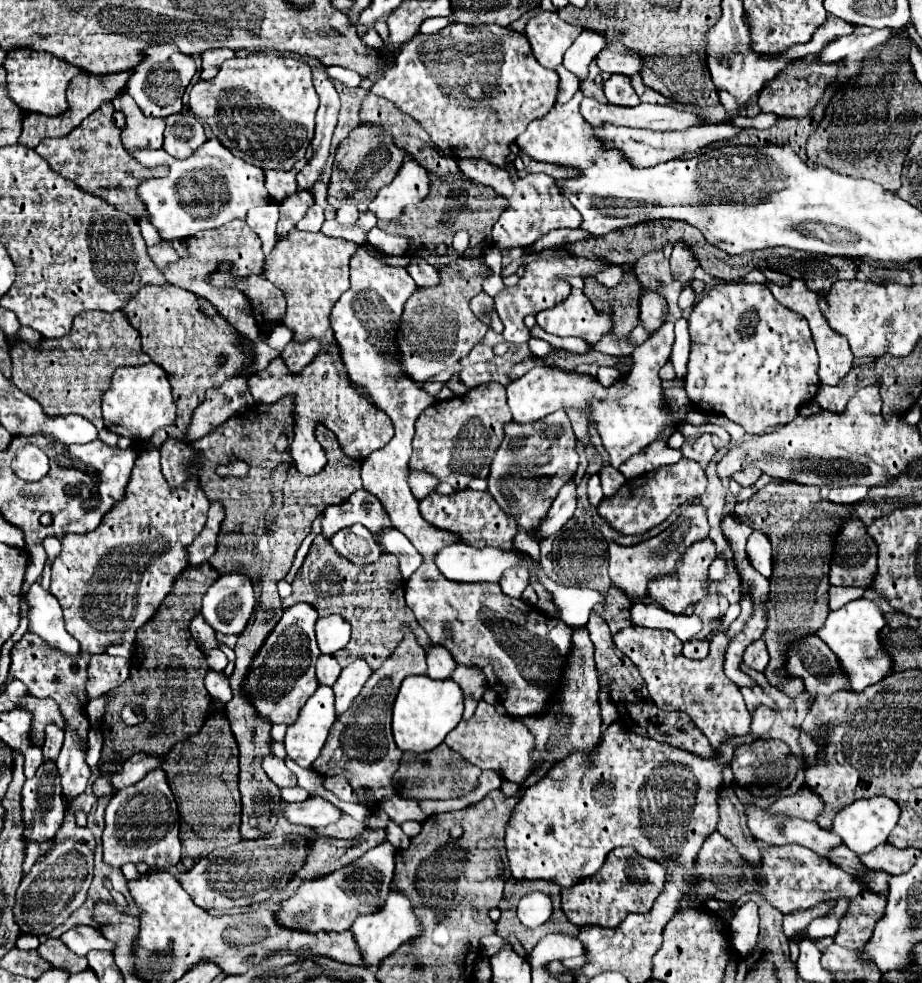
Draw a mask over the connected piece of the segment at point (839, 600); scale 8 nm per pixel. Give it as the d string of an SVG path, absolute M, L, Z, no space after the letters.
M830 587L828 595L830 595L830 609L836 611L840 609L842 605L854 601L854 599L860 599L862 597L862 589L858 587Z

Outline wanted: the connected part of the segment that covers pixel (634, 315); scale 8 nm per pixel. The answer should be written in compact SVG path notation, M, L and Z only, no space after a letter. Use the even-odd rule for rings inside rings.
M624 275L622 283L614 289L590 287L584 279L584 293L590 297L594 307L608 313L614 321L614 335L626 337L640 323L640 291L642 285L636 275Z

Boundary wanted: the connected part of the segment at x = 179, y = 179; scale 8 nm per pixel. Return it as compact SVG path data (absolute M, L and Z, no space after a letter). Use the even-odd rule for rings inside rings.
M216 137L202 143L188 159L174 159L164 149L128 149L128 153L146 167L170 167L166 177L142 181L138 187L152 225L162 233L162 237L192 237L198 231L216 229L232 219L244 219L248 209L270 201L264 187L264 171L244 159L236 159Z

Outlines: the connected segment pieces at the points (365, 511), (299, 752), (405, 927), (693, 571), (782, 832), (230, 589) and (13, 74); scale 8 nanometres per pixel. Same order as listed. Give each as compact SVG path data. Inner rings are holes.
M360 489L354 493L348 501L340 505L330 505L322 515L322 533L324 537L332 537L336 531L350 527L354 523L364 525L374 533L374 541L380 543L380 531L390 525L390 517L386 517L386 511L382 509L382 503L378 497L368 493L366 489Z
M320 685L316 693L300 709L296 721L287 727L284 747L286 753L304 769L310 769L324 747L334 711L334 691L328 685ZM318 737L318 741L314 741Z
M392 889L386 905L378 913L366 913L366 915L358 917L352 925L352 931L354 931L354 937L356 937L362 953L364 953L366 963L370 967L380 967L382 959L386 955L394 953L402 943L420 939L424 933L424 927L422 927L420 919L414 915L414 905L410 903L410 899L400 889Z
M704 539L704 541L690 545L690 549L686 549L686 553L682 555L682 561L678 563L678 569L672 573L678 579L678 583L660 583L660 577L658 577L658 579L650 581L648 597L652 601L656 601L662 609L666 609L668 613L674 613L674 615L680 615L688 603L696 603L696 601L706 599L706 595L708 595L708 589L706 589L708 567L714 561L714 555L716 555L715 544L710 543L710 539Z
M744 805L744 811L748 817L748 827L752 837L770 845L800 843L820 853L820 857L830 859L830 851L842 843L842 839L836 833L824 831L812 821L770 815L756 805Z
M240 573L222 575L210 585L202 601L202 617L224 635L240 635L256 603L252 581Z
M24 47L10 49L2 67L6 69L8 97L24 113L42 113L42 115L62 115L68 109L66 89L72 77L76 77L78 73L84 73L80 67L70 65L64 59L58 59L48 51L36 51L36 49L24 49Z

